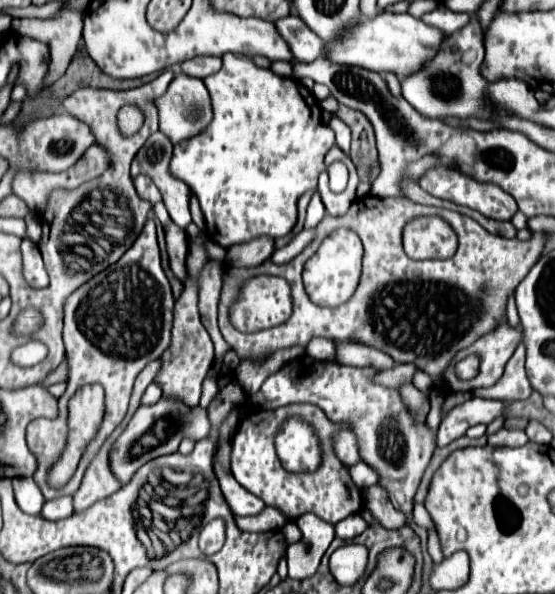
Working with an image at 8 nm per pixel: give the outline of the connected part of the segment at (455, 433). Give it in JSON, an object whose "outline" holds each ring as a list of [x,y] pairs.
{"outline":[[[473,397],[469,401],[465,401],[463,405],[451,409],[451,413],[447,413],[439,425],[437,431],[437,447],[445,447],[451,441],[459,439],[465,435],[465,431],[473,425],[489,425],[493,423],[497,417],[507,419],[509,415],[509,403],[503,401],[495,401],[495,399],[483,399],[483,397]]]}

